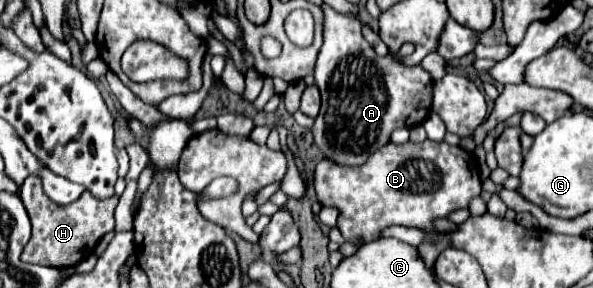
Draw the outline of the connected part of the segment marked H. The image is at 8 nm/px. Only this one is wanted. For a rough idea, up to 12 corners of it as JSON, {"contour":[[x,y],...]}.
{"contour":[[30,175],[20,199],[32,237],[20,257],[58,269],[114,229],[116,195],[58,205]]}

